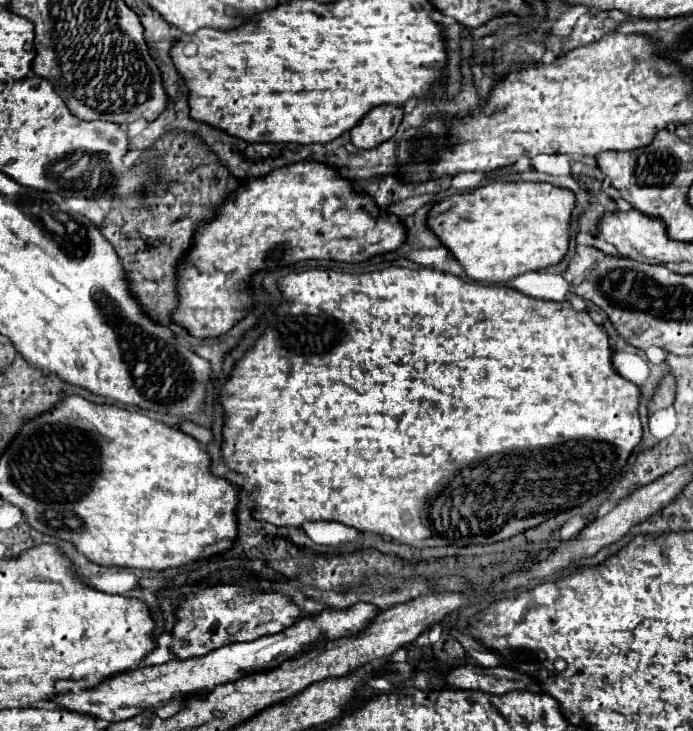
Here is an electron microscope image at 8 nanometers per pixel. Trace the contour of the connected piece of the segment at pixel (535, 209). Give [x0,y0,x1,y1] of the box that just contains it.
[428,181,574,283]

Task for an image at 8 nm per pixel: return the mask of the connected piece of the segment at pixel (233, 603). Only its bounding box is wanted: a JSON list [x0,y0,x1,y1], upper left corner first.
[170,585,302,659]

